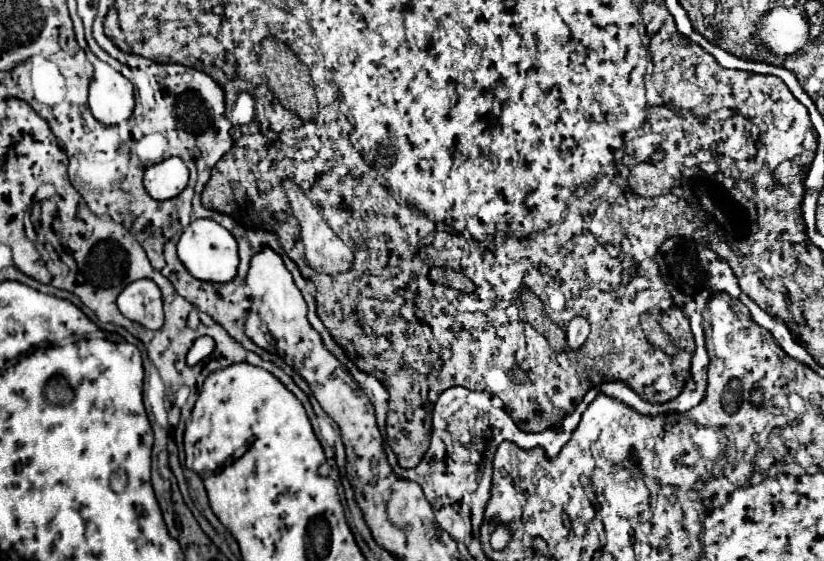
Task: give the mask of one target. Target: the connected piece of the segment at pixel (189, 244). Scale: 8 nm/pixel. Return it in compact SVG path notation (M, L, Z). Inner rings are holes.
M195 219L191 225L183 231L179 243L177 243L177 255L185 269L199 281L211 281L211 283L227 283L237 275L237 241L235 237L215 223L213 219Z

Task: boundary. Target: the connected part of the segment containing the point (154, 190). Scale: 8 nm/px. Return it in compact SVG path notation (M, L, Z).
M169 157L157 165L147 167L145 171L145 189L157 201L177 197L187 187L187 181L189 171L179 157Z

